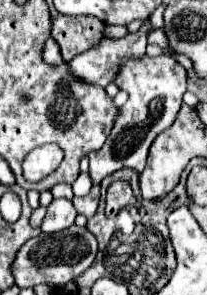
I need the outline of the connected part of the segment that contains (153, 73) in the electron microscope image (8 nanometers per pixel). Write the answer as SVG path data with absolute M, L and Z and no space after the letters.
M163 54L159 58L145 56L141 60L125 60L119 76L115 78L115 84L129 94L129 100L125 106L121 106L107 142L97 152L89 154L89 174L95 184L121 168L133 168L137 172L145 168L145 158L151 142L157 134L169 128L179 114L183 94L187 90L187 72L169 54Z

